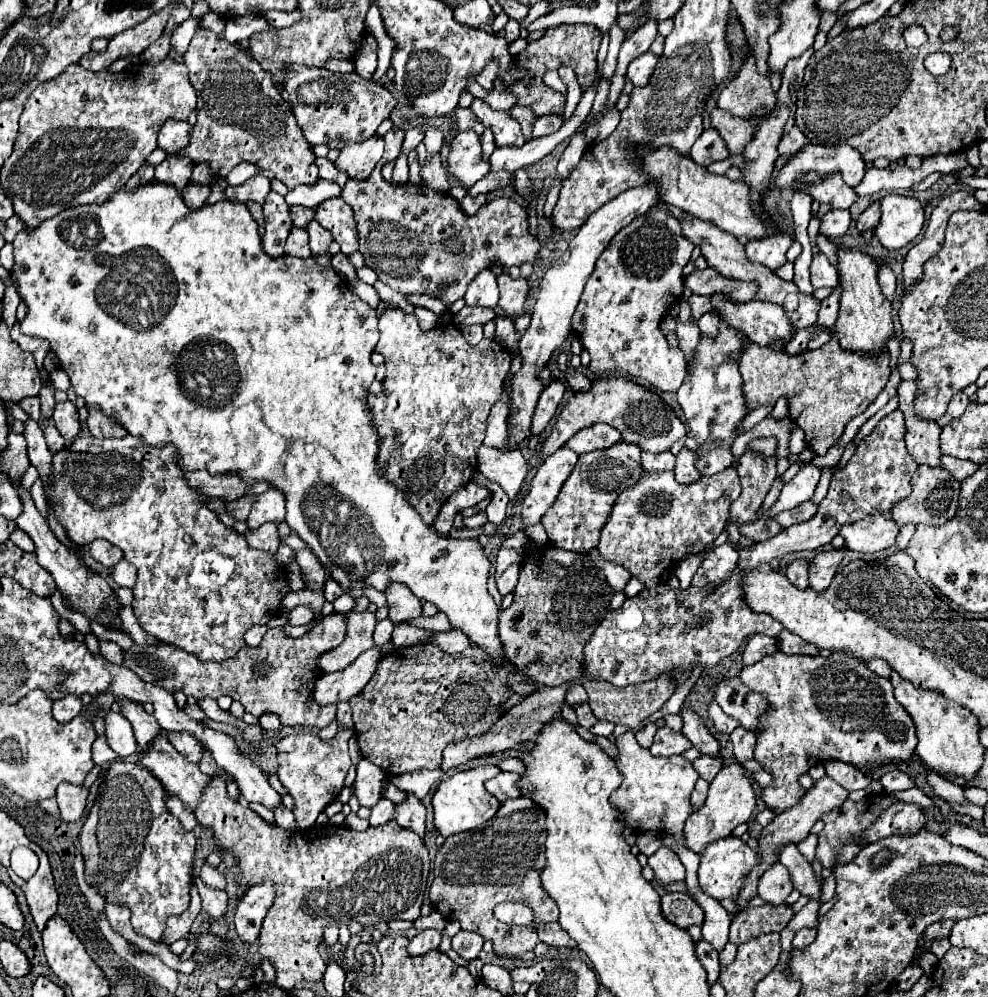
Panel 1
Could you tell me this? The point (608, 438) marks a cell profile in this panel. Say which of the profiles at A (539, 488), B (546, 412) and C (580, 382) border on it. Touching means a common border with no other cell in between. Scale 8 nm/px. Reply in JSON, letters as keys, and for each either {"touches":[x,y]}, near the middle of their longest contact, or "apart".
{"A":{"touches":[572,450]},"B":"apart","C":"apart"}

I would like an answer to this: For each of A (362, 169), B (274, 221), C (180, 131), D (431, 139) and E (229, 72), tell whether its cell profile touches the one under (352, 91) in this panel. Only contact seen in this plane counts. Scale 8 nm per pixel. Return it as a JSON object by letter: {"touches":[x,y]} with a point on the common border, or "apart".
{"A":{"touches":[357,143]},"B":"apart","C":"apart","D":"apart","E":{"touches":[295,118]}}

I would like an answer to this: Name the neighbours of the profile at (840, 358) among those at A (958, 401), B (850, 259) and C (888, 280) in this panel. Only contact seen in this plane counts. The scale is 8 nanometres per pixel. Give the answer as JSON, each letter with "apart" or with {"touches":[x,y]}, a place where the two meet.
{"A":"apart","B":{"touches":[854,350]},"C":"apart"}

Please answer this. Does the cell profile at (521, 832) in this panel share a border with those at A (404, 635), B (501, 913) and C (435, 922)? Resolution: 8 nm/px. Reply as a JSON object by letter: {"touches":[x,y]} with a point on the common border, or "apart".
{"A":"apart","B":{"touches":[514,924]},"C":{"touches":[439,913]}}

